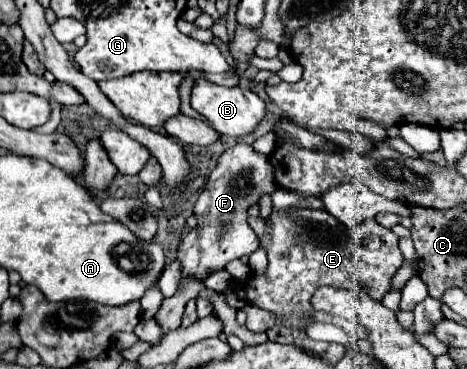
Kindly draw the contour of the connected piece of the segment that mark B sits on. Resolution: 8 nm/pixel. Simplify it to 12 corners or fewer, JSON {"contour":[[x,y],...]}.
{"contour":[[203,78],[191,108],[217,134],[251,134],[265,118],[265,102],[239,86]]}

